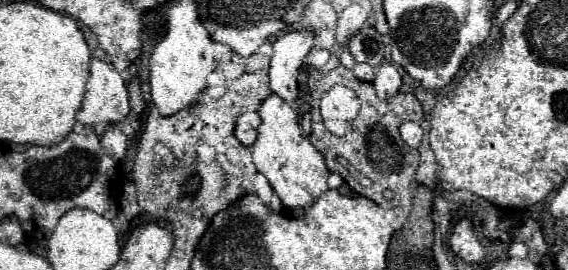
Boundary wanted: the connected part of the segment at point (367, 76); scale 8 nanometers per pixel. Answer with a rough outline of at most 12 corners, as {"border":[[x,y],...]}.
{"border":[[355,64],[353,72],[363,82],[373,82],[375,68]]}

